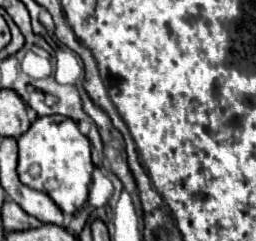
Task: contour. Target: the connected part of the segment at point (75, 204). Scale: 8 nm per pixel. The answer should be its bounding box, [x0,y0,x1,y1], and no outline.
[17,115,95,215]

